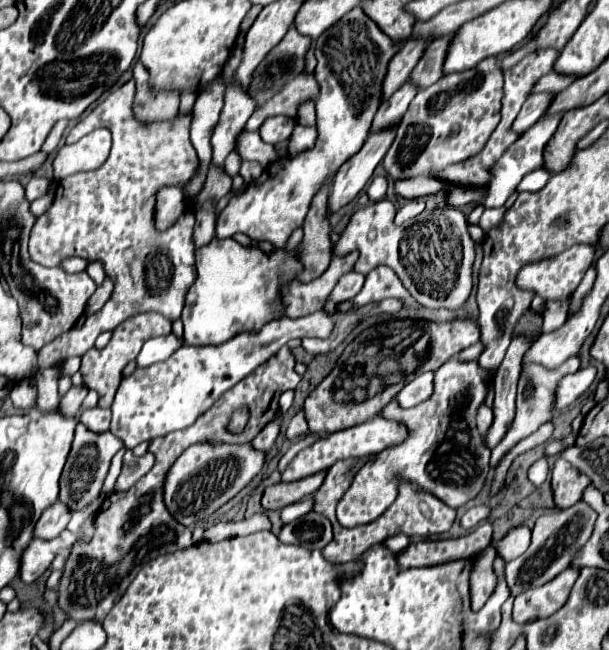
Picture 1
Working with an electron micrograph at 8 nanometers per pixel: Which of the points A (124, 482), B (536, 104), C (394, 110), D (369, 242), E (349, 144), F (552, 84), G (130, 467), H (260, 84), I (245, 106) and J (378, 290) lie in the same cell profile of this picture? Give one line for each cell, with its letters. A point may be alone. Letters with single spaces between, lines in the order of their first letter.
A G
B
C
D
E
F
H
I
J

